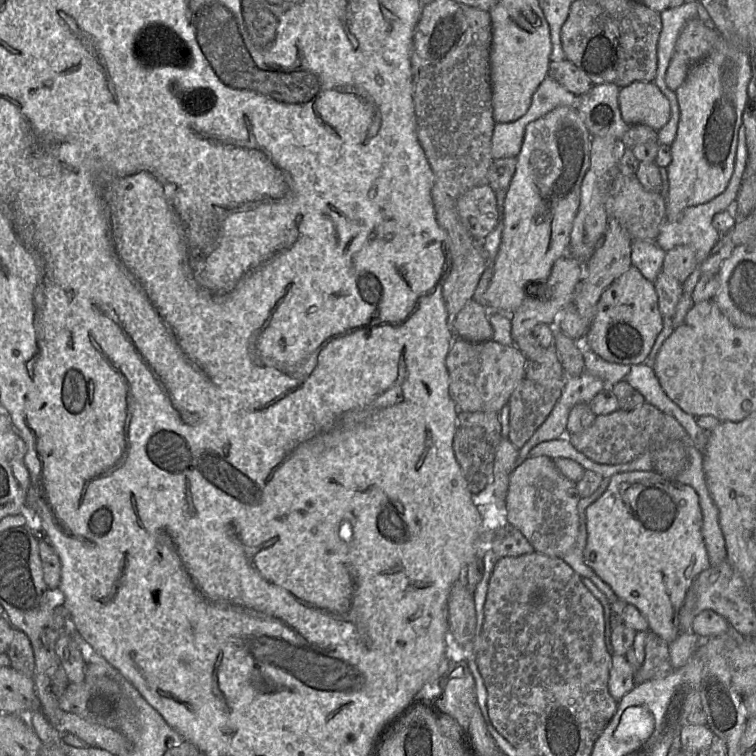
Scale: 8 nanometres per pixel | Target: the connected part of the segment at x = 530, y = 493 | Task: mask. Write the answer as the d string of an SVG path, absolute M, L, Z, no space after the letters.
M547 456L528 457L510 475L506 496L507 521L517 528L529 541L535 551L561 558L575 544L579 532L578 502L580 500L576 483L566 478Z

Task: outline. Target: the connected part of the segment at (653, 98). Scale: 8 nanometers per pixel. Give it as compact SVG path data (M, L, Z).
M633 82L620 88L619 109L628 125L642 124L658 131L670 118L670 104L653 82Z

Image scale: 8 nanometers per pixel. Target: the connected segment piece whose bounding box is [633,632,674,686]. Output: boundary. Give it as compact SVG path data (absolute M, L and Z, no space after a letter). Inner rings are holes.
M649 632L645 643L645 660L633 674L635 686L666 678L673 672L669 646L666 641Z

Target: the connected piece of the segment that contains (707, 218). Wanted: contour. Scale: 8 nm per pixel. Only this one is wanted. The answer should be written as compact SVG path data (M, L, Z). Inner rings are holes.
M742 125L738 133L738 144L733 174L725 191L704 204L699 204L684 209L681 212L680 218L678 220L669 221L668 219L665 219L664 222L661 224L660 232L655 242L661 247L664 252L667 252L680 245L690 246L695 252L697 265L694 271L685 280L685 282L682 283L684 293L692 295L696 284L701 276L701 263L705 260L712 248L718 243L722 236L722 234L713 225L713 217L716 213L727 209L732 209L741 186L746 163L746 129L745 126Z

